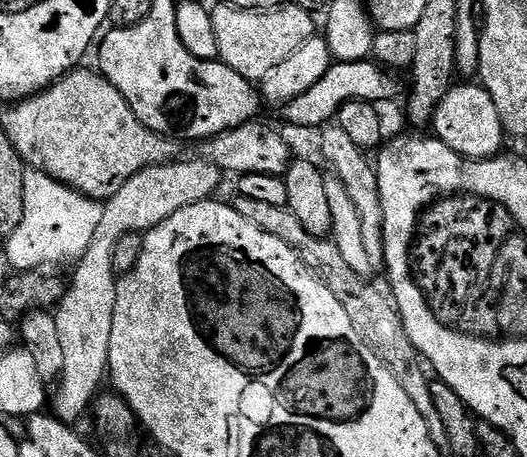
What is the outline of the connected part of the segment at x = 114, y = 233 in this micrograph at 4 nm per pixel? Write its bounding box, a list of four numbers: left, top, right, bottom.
[53,159,221,423]

